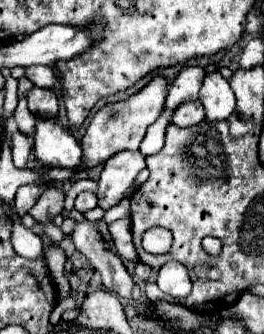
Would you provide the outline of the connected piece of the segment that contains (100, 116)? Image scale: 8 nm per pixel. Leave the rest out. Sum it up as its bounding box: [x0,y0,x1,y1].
[46,77,168,181]

